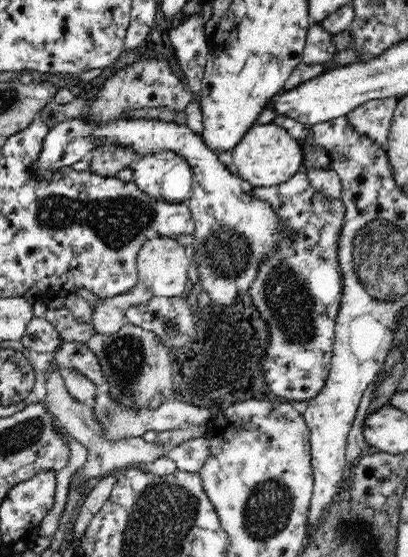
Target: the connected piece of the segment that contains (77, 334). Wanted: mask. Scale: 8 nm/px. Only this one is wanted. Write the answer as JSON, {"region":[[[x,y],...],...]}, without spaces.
{"region":[[[65,306],[57,309],[47,309],[44,316],[54,327],[62,342],[86,343],[96,332],[90,322],[76,318],[73,312]]]}

